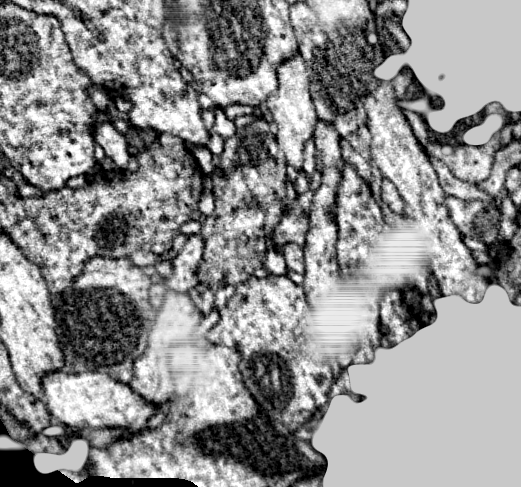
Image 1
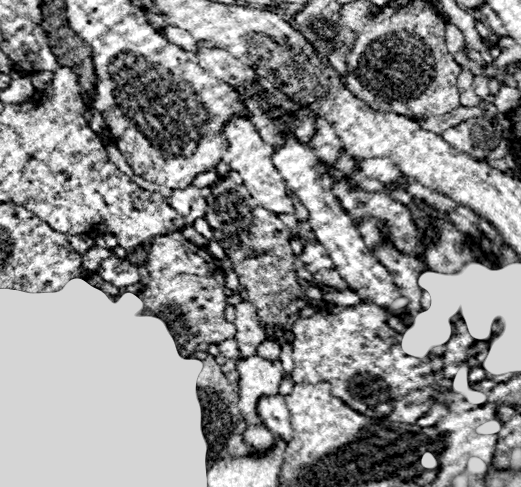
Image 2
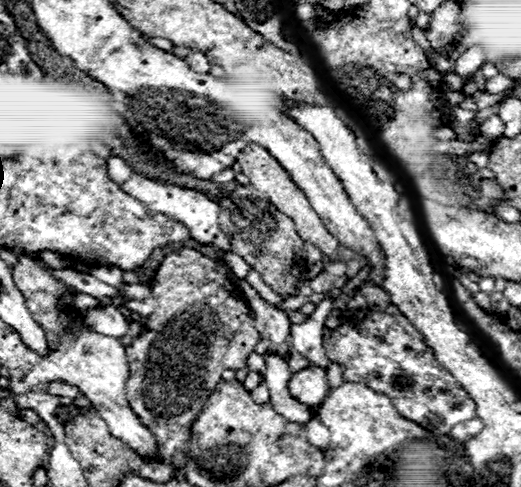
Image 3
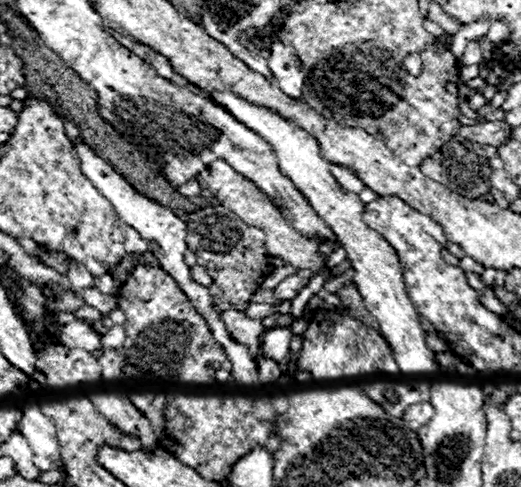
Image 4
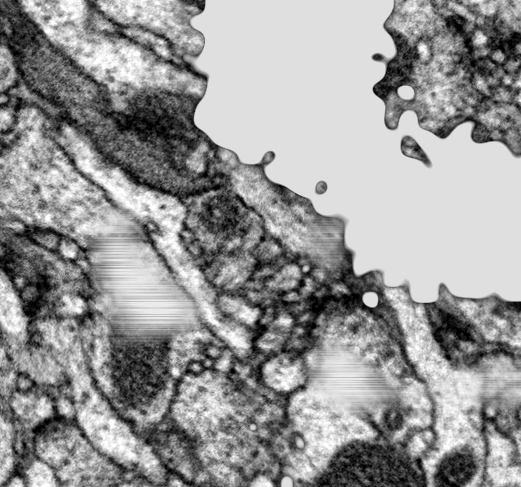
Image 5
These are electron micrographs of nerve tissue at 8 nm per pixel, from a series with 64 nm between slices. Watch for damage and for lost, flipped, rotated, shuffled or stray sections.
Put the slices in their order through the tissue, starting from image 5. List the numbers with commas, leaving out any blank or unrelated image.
5, 4, 3, 2, 1

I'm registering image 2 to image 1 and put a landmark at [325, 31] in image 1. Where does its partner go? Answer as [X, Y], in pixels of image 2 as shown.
[249, 65]

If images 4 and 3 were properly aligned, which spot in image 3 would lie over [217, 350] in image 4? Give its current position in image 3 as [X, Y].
[248, 334]

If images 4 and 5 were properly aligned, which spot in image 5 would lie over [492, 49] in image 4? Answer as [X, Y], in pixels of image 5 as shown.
[502, 29]

